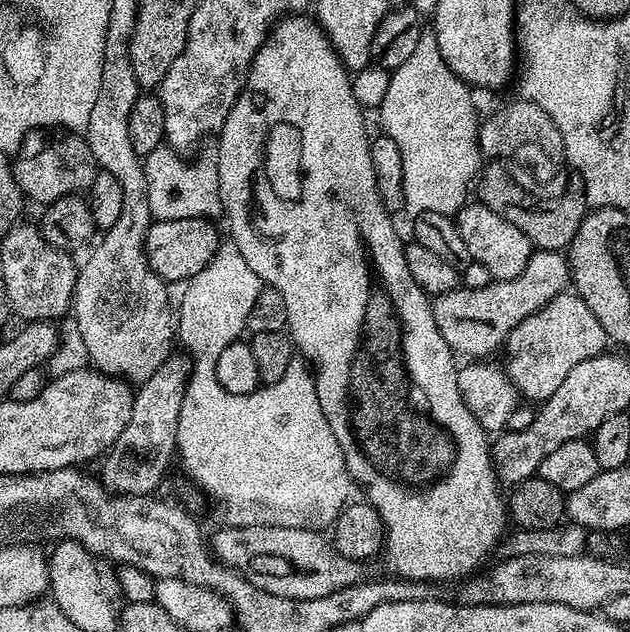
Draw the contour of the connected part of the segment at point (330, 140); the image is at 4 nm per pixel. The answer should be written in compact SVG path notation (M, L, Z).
M306 16L283 17L273 27L268 41L256 52L242 94L228 112L226 123L217 135L216 161L224 222L230 225L229 237L236 248L240 248L240 256L248 260L248 268L252 268L252 272L256 272L256 276L269 289L278 290L280 296L284 296L289 337L297 353L312 367L320 408L328 420L328 428L332 428L332 436L336 436L336 444L340 444L351 479L359 487L366 482L382 482L382 506L377 510L382 518L390 518L390 510L398 506L398 514L394 514L394 522L390 522L394 530L384 531L384 554L386 550L389 573L408 582L457 583L483 569L482 561L496 550L508 530L508 506L503 495L502 498L498 495L500 483L491 465L491 443L488 440L486 442L487 431L483 430L462 402L458 370L454 366L456 358L444 336L440 336L440 328L436 328L431 299L418 287L416 280L412 280L408 264L404 264L404 242L398 239L398 230L390 219L393 218L391 211L384 208L376 188L370 155L372 138L366 135L366 122L362 119L364 110L353 95L351 71L343 65L318 22L313 17L302 17Z

